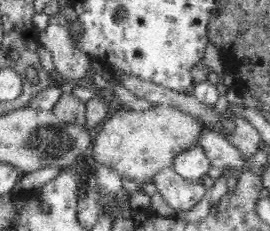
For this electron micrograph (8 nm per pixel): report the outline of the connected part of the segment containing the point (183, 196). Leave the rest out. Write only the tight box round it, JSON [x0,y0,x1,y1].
[150,168,209,211]

